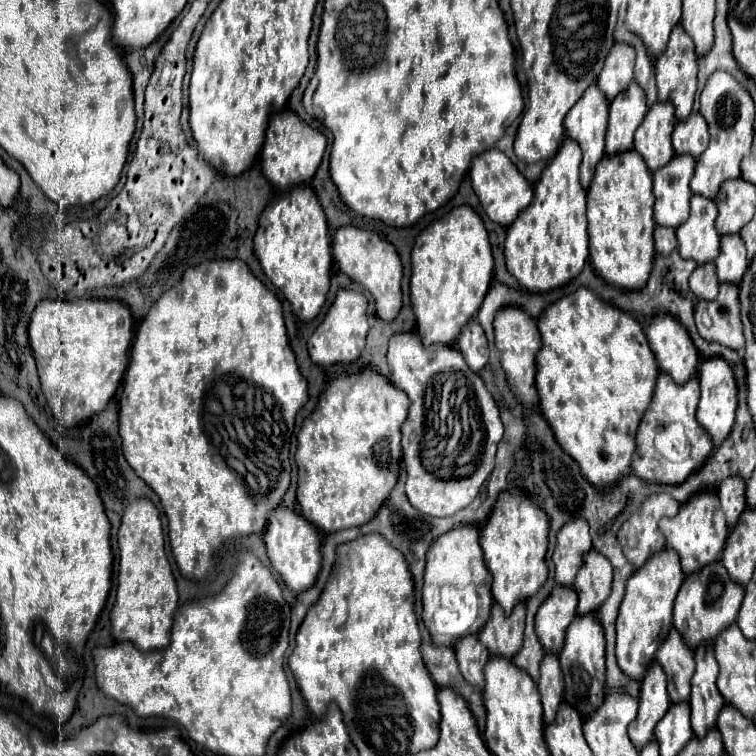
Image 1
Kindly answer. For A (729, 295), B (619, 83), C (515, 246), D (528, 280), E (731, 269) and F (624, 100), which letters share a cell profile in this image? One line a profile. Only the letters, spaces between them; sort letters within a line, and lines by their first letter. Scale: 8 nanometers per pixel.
A
B
C D
E
F

